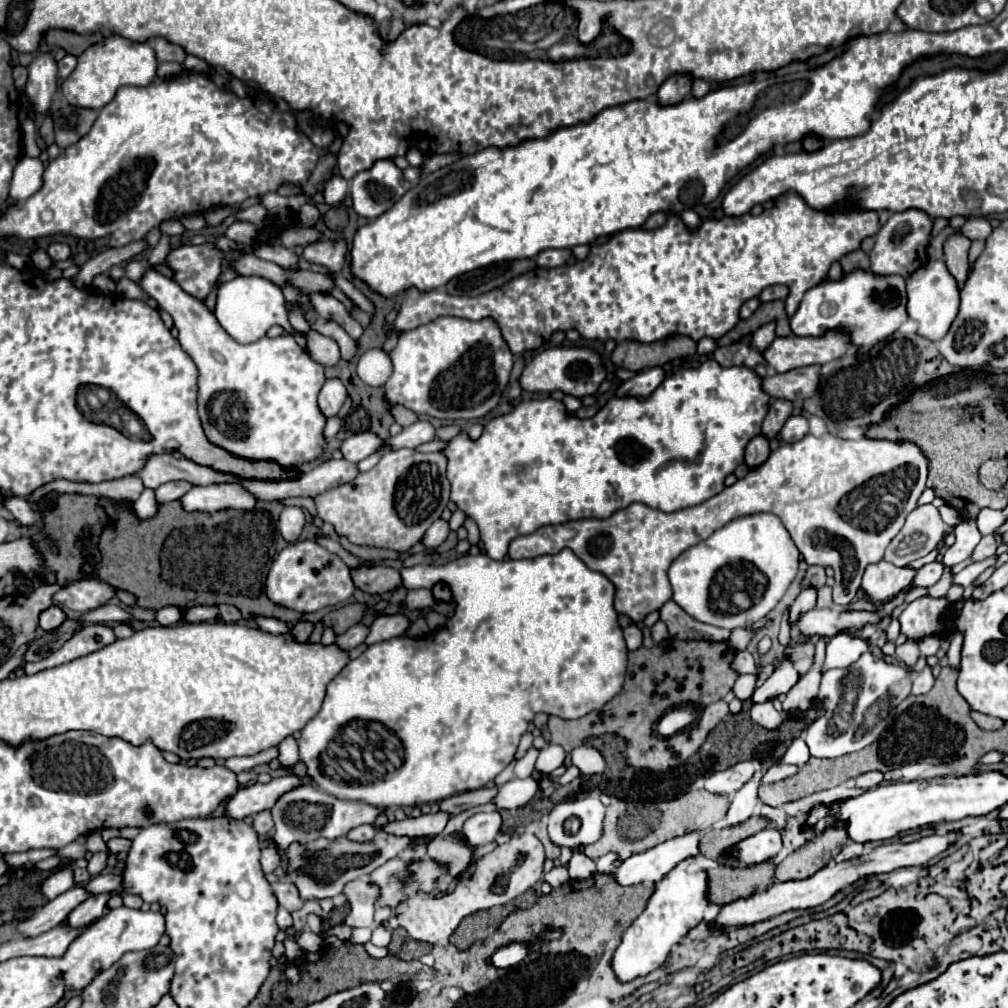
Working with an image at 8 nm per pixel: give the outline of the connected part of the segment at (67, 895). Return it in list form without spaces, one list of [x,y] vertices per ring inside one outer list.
[[[73,886],[71,890],[63,892],[55,900],[47,902],[33,918],[19,922],[19,932],[23,936],[37,936],[37,934],[51,930],[53,926],[65,922],[65,918],[71,914],[71,910],[75,910],[79,904],[83,904],[83,900],[87,900],[89,896],[91,896],[91,892],[87,892],[85,886]]]

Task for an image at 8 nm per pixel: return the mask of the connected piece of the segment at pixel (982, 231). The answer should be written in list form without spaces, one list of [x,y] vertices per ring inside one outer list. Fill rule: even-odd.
[[[967,218],[967,222],[961,226],[961,234],[969,240],[985,240],[991,234],[991,224],[987,218]]]

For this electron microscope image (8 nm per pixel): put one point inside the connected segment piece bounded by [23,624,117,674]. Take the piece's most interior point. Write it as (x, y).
(93, 637)

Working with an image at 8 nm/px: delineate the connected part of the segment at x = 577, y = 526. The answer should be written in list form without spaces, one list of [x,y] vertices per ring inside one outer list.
[[[807,434],[799,442],[781,444],[775,452],[769,454],[769,458],[761,466],[751,468],[745,478],[739,478],[733,486],[723,488],[719,494],[697,506],[665,514],[661,510],[635,502],[603,520],[587,518],[557,526],[543,526],[529,536],[515,538],[509,546],[509,556],[513,560],[537,558],[545,554],[557,554],[563,548],[571,548],[573,554],[579,560],[583,560],[591,570],[605,574],[613,582],[615,610],[639,622],[649,612],[659,610],[671,598],[667,568],[681,552],[707,540],[715,530],[723,528],[733,518],[757,512],[771,512],[781,518],[783,526],[795,540],[807,564],[819,564],[823,568],[831,566],[835,570],[833,602],[837,606],[847,606],[861,586],[865,566],[879,562],[883,558],[887,544],[901,530],[905,516],[917,508],[917,500],[925,490],[925,480],[927,480],[927,460],[921,454],[921,450],[911,442],[897,444],[889,440],[871,440],[871,438],[843,440],[833,434],[821,436]]]

